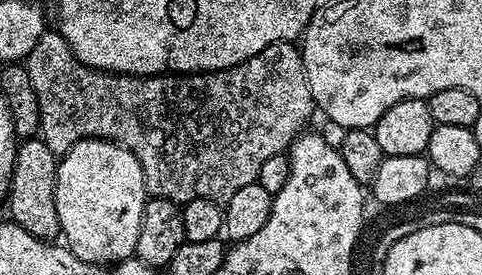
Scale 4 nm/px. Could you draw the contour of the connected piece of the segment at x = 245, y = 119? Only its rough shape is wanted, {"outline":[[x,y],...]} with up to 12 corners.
{"outline":[[304,54],[91,69],[26,59],[57,155],[112,141],[153,198],[226,203],[309,128]]}

